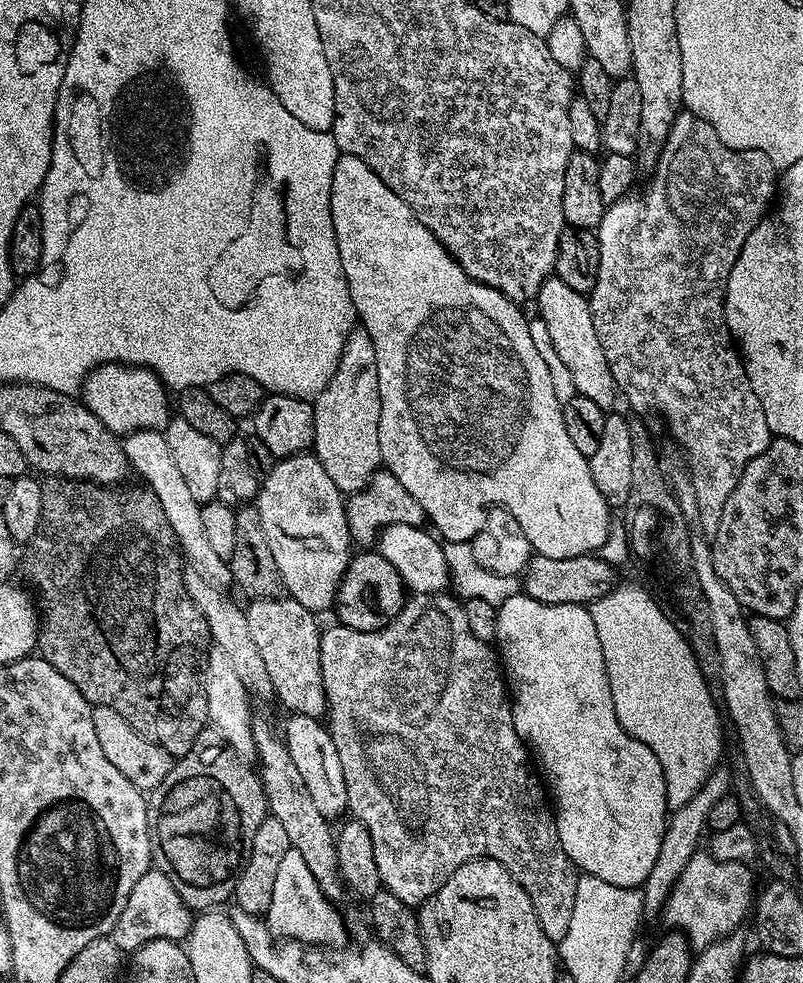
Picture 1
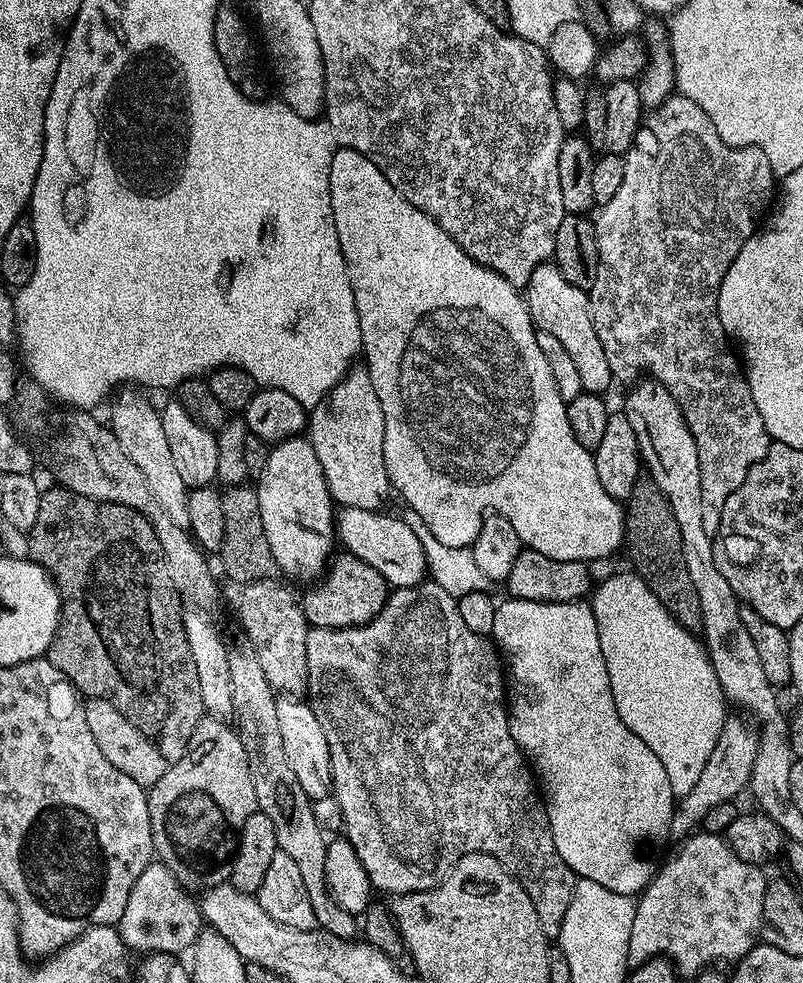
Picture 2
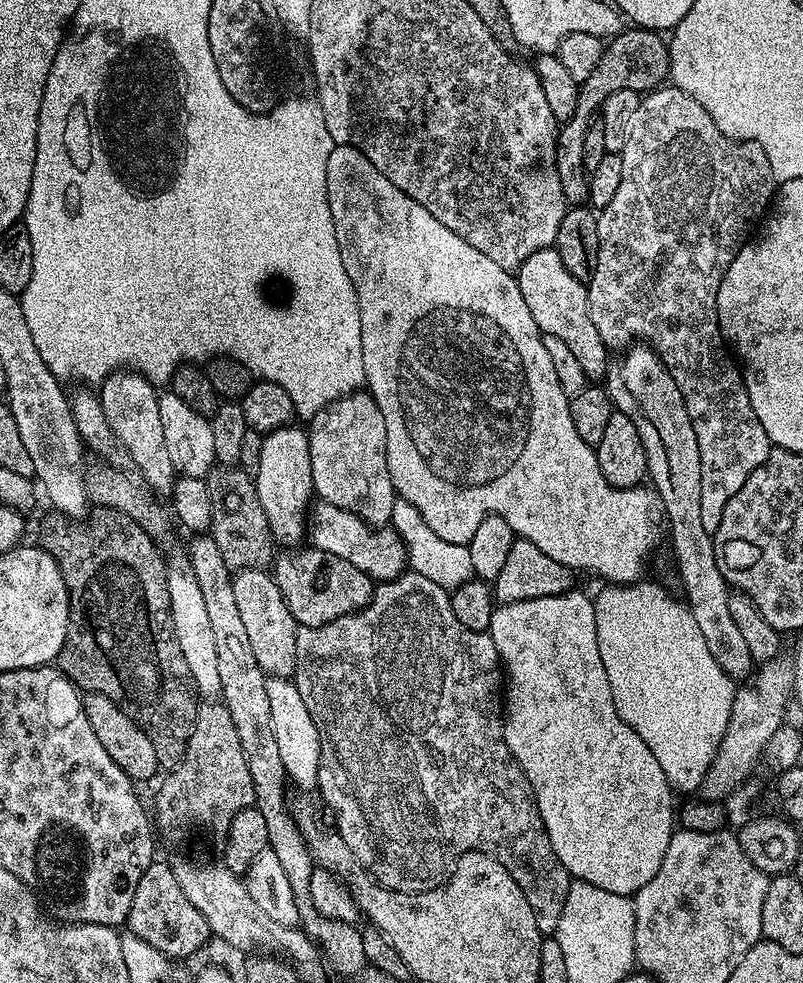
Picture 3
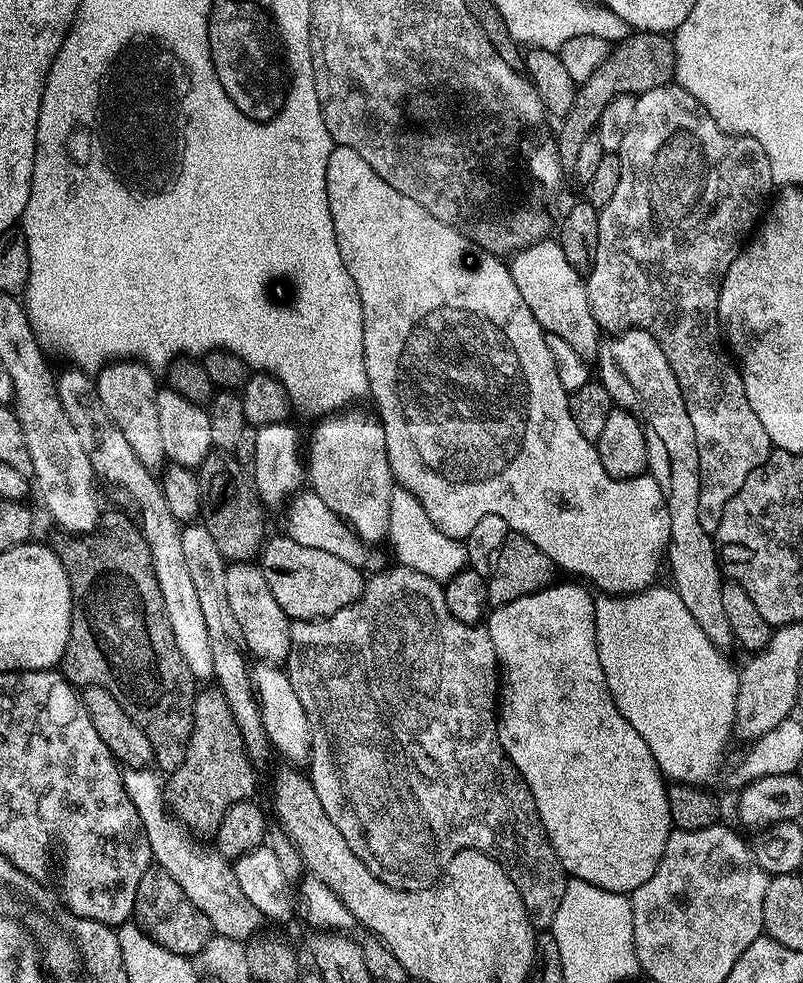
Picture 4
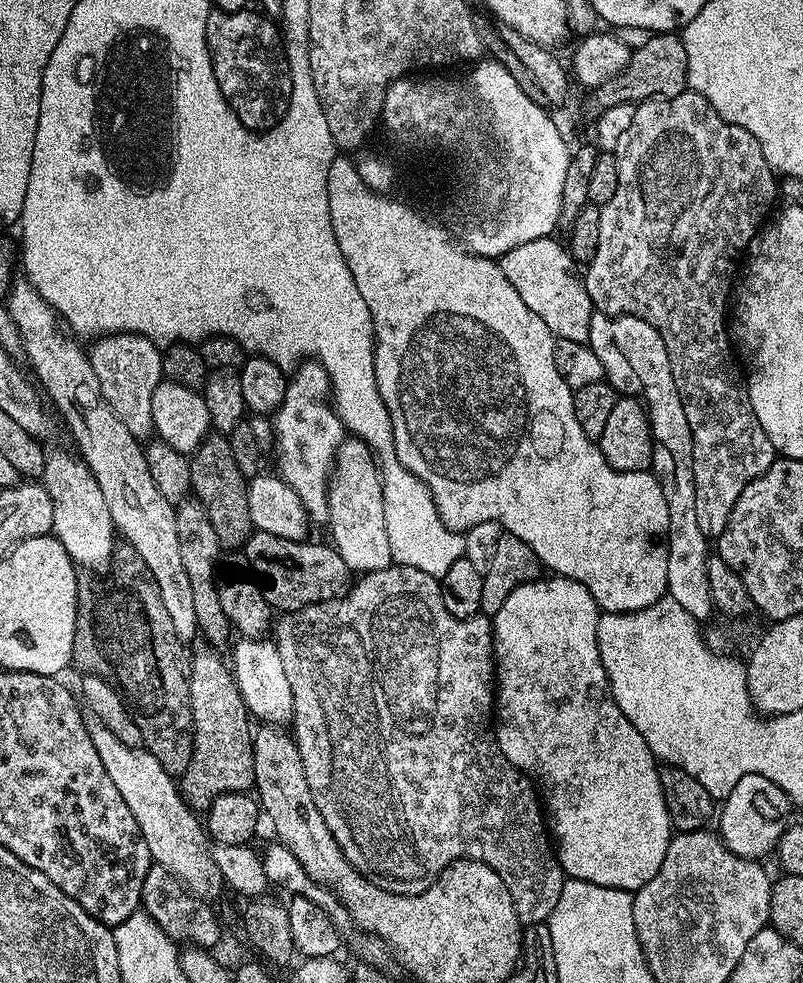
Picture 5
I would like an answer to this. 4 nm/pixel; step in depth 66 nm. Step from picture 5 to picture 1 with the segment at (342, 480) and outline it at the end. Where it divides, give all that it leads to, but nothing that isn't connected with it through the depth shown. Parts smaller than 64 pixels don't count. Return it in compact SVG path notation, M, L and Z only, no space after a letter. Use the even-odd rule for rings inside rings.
M363 326L353 327L352 333L344 337L342 354L338 358L338 370L334 378L324 387L312 404L314 410L314 455L330 474L331 481L341 494L360 492L381 467L378 446L378 422L380 421L380 395L378 394L378 358L374 358L374 342Z

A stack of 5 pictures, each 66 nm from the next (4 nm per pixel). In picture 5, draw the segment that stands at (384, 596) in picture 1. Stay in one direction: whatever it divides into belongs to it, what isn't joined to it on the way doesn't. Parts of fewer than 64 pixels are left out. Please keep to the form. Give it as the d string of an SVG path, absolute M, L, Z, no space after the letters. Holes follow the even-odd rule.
M253 531L242 549L242 555L253 568L255 579L266 602L281 613L296 612L311 604L337 600L350 587L350 569L337 554L335 547L308 544L304 540L287 540L274 534Z

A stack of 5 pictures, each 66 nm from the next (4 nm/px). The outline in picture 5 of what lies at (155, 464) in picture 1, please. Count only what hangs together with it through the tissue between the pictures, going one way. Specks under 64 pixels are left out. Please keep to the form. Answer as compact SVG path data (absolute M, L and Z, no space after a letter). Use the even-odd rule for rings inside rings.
M116 332L113 336L101 336L91 341L88 361L94 366L98 386L102 386L102 398L118 414L118 422L138 438L151 437L154 429L153 399L164 375L164 358L155 340L147 340L133 332Z

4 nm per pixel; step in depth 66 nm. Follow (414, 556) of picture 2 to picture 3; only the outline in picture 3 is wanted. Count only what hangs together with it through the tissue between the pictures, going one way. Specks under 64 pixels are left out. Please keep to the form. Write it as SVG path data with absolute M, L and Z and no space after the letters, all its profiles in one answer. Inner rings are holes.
M323 502L317 503L311 509L310 520L311 516L311 547L322 550L326 554L338 554L338 558L350 562L350 566L358 566L358 570L362 570L367 576L371 576L373 581L393 580L402 575L408 568L406 546L400 535L391 526L380 526L373 530L365 520L350 514L350 510L342 510L338 506Z

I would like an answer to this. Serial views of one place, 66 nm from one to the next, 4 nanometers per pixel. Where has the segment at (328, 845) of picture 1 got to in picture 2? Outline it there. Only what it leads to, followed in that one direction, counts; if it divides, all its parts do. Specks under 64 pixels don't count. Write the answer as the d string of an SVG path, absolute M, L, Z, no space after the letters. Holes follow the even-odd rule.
M241 642L232 644L228 654L230 670L230 694L232 695L232 716L234 727L240 733L240 741L246 750L246 762L250 766L250 782L254 786L256 807L270 822L274 822L276 847L286 853L300 867L302 882L306 886L306 894L310 898L310 906L314 910L317 925L331 936L341 938L355 937L358 932L358 920L355 915L336 904L336 899L328 892L326 882L326 850L328 840L316 821L313 801L308 799L306 790L294 775L294 769L286 758L286 749L282 743L278 723L277 693L266 682L266 674L262 674L262 662L258 662L258 654L251 644Z

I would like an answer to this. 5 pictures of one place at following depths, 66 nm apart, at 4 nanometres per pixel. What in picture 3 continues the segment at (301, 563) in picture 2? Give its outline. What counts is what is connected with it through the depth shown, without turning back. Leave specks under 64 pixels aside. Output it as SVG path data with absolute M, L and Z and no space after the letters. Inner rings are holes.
M296 427L279 428L264 436L258 474L254 477L258 502L262 502L262 510L266 510L272 539L279 543L281 540L284 546L296 546L303 541L300 540L303 536L305 539L306 532L300 529L300 519L303 516L305 519L306 509L314 500L308 435L305 429Z

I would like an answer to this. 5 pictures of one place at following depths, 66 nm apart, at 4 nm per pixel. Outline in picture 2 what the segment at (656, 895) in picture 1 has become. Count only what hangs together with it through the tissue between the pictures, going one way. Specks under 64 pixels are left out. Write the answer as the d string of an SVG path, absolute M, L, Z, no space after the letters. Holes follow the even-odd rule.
M729 715L725 719L722 730L718 734L718 742L714 742L714 751L699 776L698 782L690 794L679 797L672 813L672 821L668 827L671 839L679 842L692 835L703 825L706 814L714 810L714 806L722 806L722 802L733 802L740 791L749 787L754 766L754 754L758 750L758 732L743 715Z

